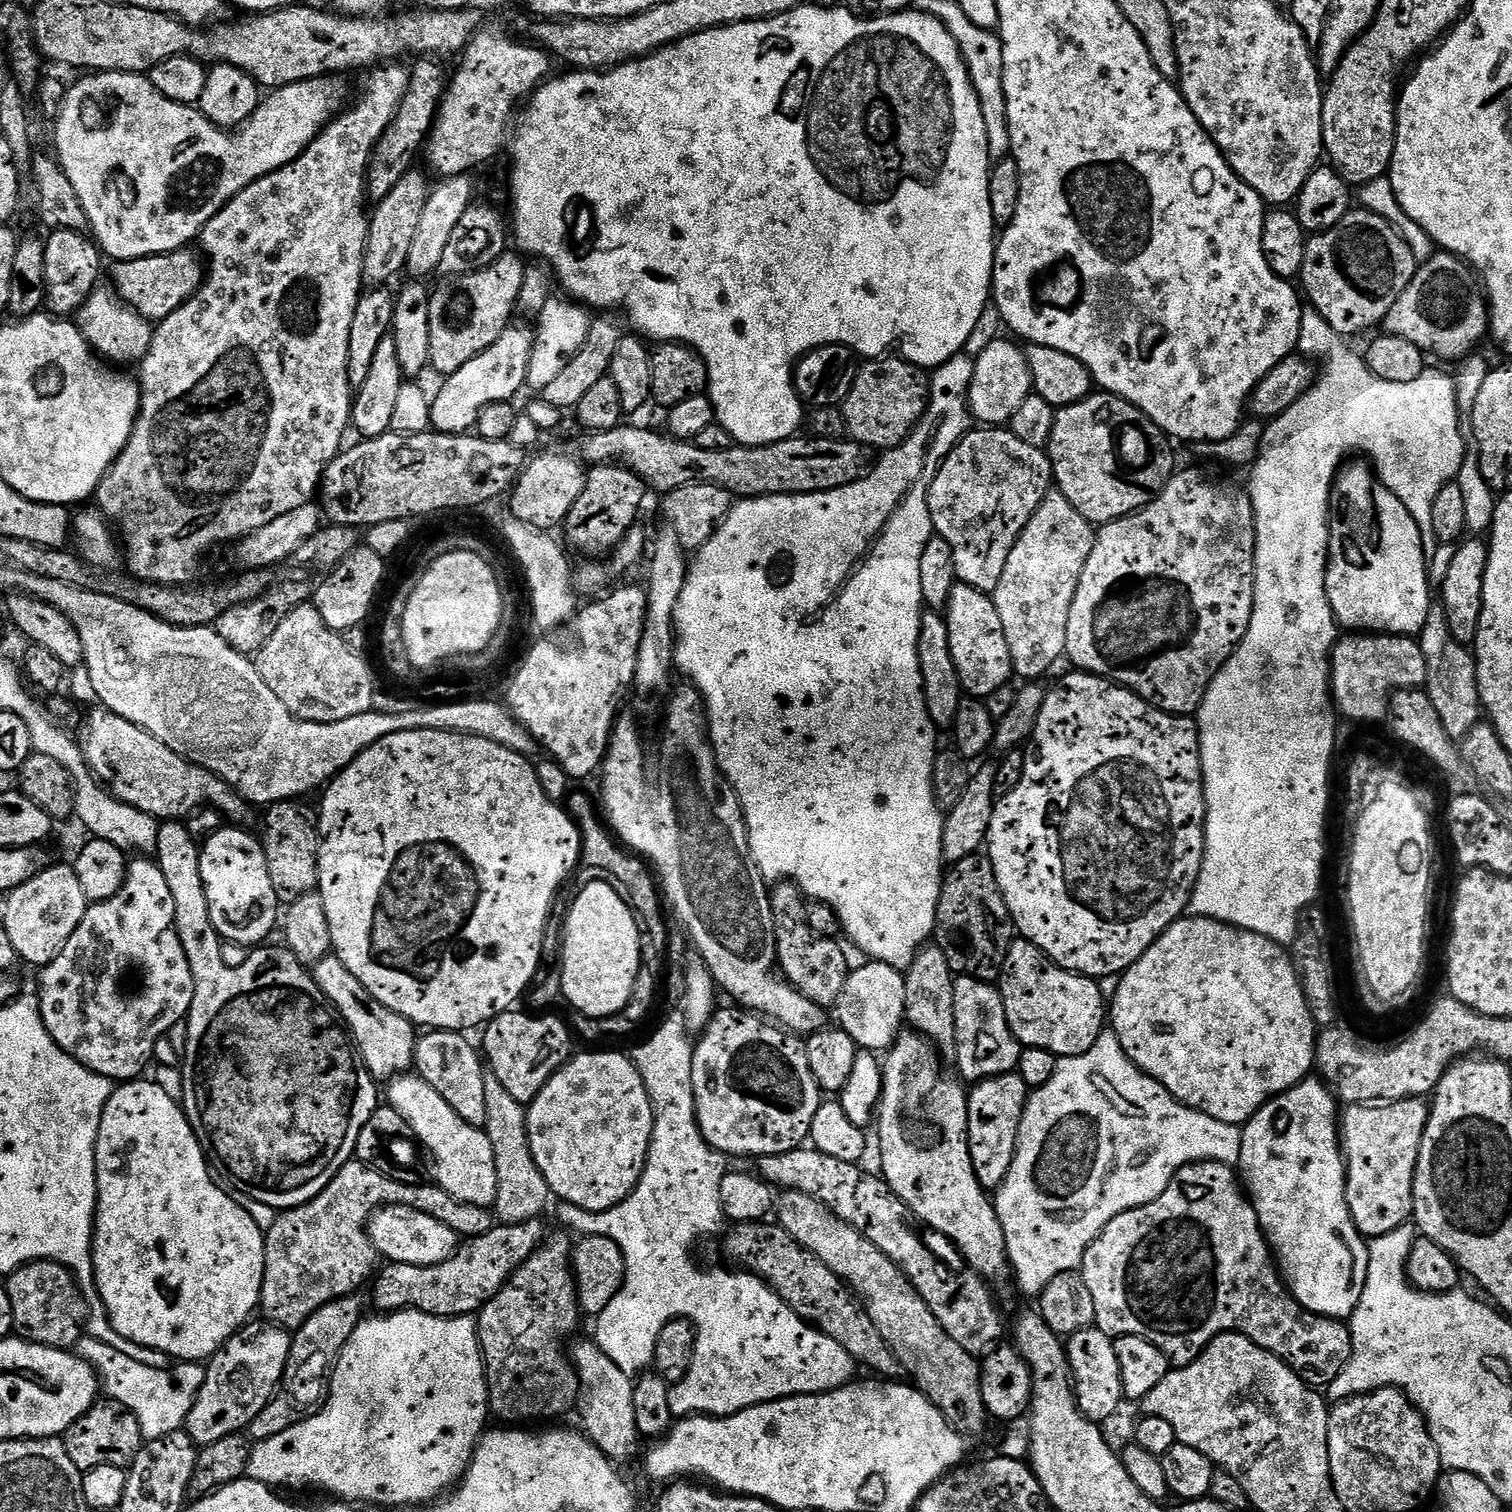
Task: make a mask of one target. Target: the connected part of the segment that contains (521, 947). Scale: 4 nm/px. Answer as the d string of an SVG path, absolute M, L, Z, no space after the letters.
M410 730L409 732L399 732L390 734L374 746L370 746L362 754L350 762L338 775L332 777L330 783L323 789L324 801L318 804L318 815L320 817L320 857L318 858L318 870L320 871L320 882L318 891L322 902L326 902L326 922L330 922L330 938L332 939L332 952L362 982L362 986L382 1006L394 1010L394 1014L402 1014L414 1026L419 1026L424 1030L443 1030L445 1032L463 1033L464 1028L476 1028L487 1025L489 1020L495 1016L501 1016L513 1007L516 999L523 997L529 991L530 985L537 979L536 971L540 968L540 951L544 948L544 927L548 924L548 911L552 908L552 899L556 896L556 891L560 888L560 883L575 870L576 864L581 863L582 853L580 851L580 830L576 826L575 820L567 811L564 812L557 801L546 798L542 794L542 786L538 786L536 769L533 761L527 756L519 756L514 750L506 750L506 746L498 746L498 742L490 742L490 738L478 738L477 736L464 736L461 732L443 732L442 730Z

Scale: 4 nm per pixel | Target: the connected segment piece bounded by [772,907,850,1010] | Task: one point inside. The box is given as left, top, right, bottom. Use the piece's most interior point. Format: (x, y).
(816, 966)

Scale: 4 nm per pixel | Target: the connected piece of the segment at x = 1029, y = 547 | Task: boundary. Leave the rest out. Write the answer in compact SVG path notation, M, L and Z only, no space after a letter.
M1049 490L1046 498L1042 498L1042 506L1034 510L1030 522L1022 530L1018 542L1014 542L1014 550L1010 550L1010 558L1006 558L1006 570L1002 570L1002 579L998 581L996 591L991 593L991 598L996 604L998 618L1002 618L1002 630L1006 630L1006 646L1010 646L1010 658L1012 659L1012 670L1017 677L1021 676L1021 681L1036 682L1044 676L1056 663L1059 662L1060 656L1065 655L1064 647L1066 646L1066 622L1070 622L1070 606L1074 606L1074 594L1078 594L1078 578L1082 578L1082 566L1086 566L1086 558L1090 558L1090 550L1096 541L1096 532L1094 526L1074 506L1070 506L1068 499L1061 494L1059 490Z

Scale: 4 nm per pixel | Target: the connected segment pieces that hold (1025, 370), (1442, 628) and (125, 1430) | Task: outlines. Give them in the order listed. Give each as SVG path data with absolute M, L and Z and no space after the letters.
M997 338L994 342L990 342L990 346L986 346L986 350L982 350L979 356L975 357L976 365L974 366L974 378L970 382L968 410L971 419L973 421L980 420L976 422L984 426L1007 425L1012 419L1014 410L1018 410L1018 406L1022 406L1022 402L1026 402L1026 398L1033 395L1034 392L1032 368L1028 365L1027 351L1019 343L1011 344L1010 341L1004 339Z
M1439 602L1433 603L1428 611L1426 626L1420 631L1418 643L1426 658L1426 691L1430 702L1434 702L1434 710L1438 710L1442 726L1446 726L1446 734L1459 742L1482 720L1480 687L1476 681L1476 657L1470 651L1469 645L1460 644L1458 638L1450 634L1450 622L1444 613L1444 605Z
M109 1398L101 1399L92 1405L89 1412L78 1417L68 1431L63 1433L62 1439L66 1454L70 1454L70 1462L74 1462L74 1466L78 1466L78 1470L83 1473L98 1466L127 1469L145 1443L138 1418L126 1405Z

